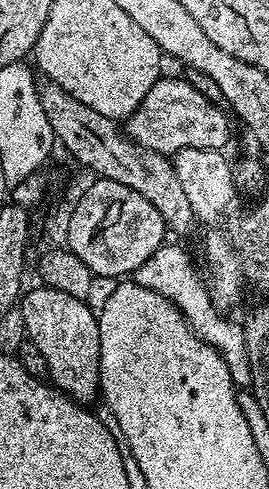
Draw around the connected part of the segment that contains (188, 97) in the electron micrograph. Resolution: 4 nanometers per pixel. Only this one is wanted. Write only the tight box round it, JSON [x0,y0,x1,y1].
[127,76,229,155]

